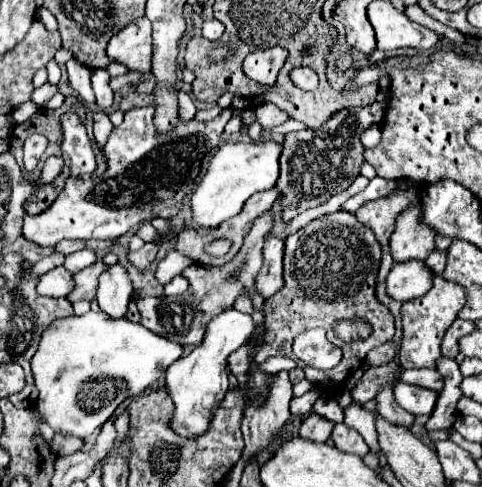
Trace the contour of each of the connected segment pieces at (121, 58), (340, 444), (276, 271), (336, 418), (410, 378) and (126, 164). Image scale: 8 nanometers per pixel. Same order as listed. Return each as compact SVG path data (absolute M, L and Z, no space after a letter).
M139 18L137 22L131 22L125 26L125 30L119 30L107 46L109 58L125 64L129 70L149 72L151 70L151 56L153 56L153 38L151 38L153 26L149 18Z
M335 424L331 440L341 452L351 452L357 456L365 456L369 452L369 446L363 440L363 436L357 430L349 428L347 424Z
M269 236L263 250L263 266L255 278L255 290L263 298L271 298L283 288L283 240Z
M319 398L315 404L313 404L313 412L323 416L325 420L331 420L331 422L343 422L343 408L335 402L335 400L325 400L325 398Z
M421 368L421 370L403 370L401 372L401 382L415 384L421 388L429 388L435 392L441 392L443 388L443 378L437 368Z
M145 106L145 108L135 108L125 114L125 120L121 126L115 126L109 134L109 140L103 148L107 156L107 172L89 182L75 182L73 176L67 180L65 190L59 194L59 198L41 214L37 216L25 216L23 224L23 236L29 238L31 242L39 246L55 246L61 240L107 240L107 238L119 238L131 228L139 228L139 224L149 222L157 216L161 218L173 218L179 214L179 208L183 200L193 192L195 180L201 172L201 160L221 142L223 128L229 120L229 114L223 112L219 118L211 122L199 122L199 120L189 120L183 122L179 120L177 126L169 134L161 134L155 128L153 122L155 116L155 106Z

